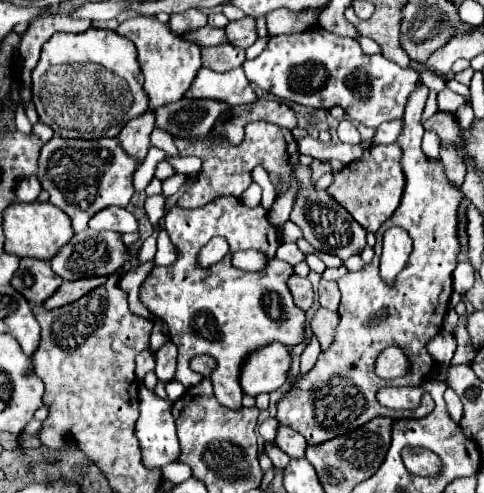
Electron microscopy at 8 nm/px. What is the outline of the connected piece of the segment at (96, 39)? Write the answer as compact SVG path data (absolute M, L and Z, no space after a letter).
M89 28L81 34L57 34L45 42L41 60L33 70L33 100L41 122L51 126L53 132L63 138L83 140L117 136L133 116L139 116L149 108L149 98L143 90L143 72L133 42L103 28Z

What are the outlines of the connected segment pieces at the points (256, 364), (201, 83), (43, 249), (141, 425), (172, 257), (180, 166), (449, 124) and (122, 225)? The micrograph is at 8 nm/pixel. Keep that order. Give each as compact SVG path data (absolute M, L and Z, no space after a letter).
M269 344L269 346L261 348L261 352L253 352L253 356L249 356L249 360L245 360L245 368L241 370L243 392L249 396L259 396L263 392L269 394L273 390L279 390L283 386L283 382L287 380L291 362L293 360L291 360L291 356L283 344Z
M201 68L197 72L197 80L193 80L191 88L185 92L187 98L211 98L211 100L225 100L231 106L237 104L253 104L257 100L249 80L241 68L233 68L229 72L215 72L209 68Z
M15 202L3 212L3 230L5 230L5 252L17 254L19 258L37 258L51 260L67 242L73 238L73 228L69 216L49 202Z
M145 386L139 388L139 420L137 420L137 440L143 452L143 460L147 468L165 466L177 462L177 434L175 420L171 416L169 400L155 396Z
M161 230L159 232L159 238L157 238L157 254L153 258L153 264L155 266L169 266L177 260L177 252L175 252L175 246L173 242L169 240L167 232Z
M167 156L167 162L173 166L173 170L177 174L185 174L185 176L195 176L197 168L201 166L201 160L193 158L193 156Z
M437 112L433 114L429 120L425 120L425 130L433 130L439 134L443 144L457 144L459 142L459 122L457 116L453 114L445 114L445 112Z
M109 206L109 208L103 208L101 212L97 212L91 220L89 220L89 228L101 232L101 230L115 230L115 232L137 232L139 228L139 222L137 218L127 212L125 208L119 208L119 206Z

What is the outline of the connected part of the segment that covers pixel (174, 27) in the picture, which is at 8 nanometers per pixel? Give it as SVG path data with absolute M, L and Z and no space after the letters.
M191 8L191 10L185 10L185 12L179 12L179 14L171 14L171 32L181 36L185 32L191 32L191 30L197 30L201 26L207 24L207 14L197 10L197 8Z

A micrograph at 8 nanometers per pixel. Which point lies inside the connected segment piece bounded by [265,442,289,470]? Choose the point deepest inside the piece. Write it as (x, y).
(278, 458)

